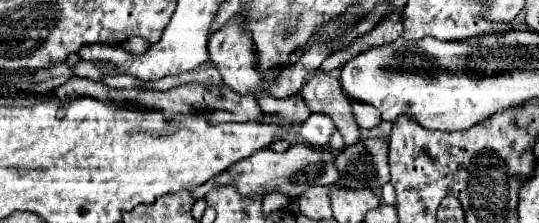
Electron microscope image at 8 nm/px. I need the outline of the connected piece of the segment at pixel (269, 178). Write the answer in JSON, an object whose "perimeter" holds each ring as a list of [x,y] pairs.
{"perimeter":[[[294,144],[286,152],[258,150],[256,154],[236,162],[236,166],[230,166],[228,170],[224,170],[222,174],[212,178],[210,182],[194,188],[192,196],[198,200],[198,198],[204,198],[206,192],[210,192],[214,186],[234,184],[240,190],[242,196],[256,194],[256,192],[268,194],[268,192],[280,190],[282,194],[292,198],[292,196],[304,194],[310,186],[330,186],[330,184],[336,184],[338,178],[340,178],[340,172],[336,168],[336,154],[334,154],[334,150],[316,148],[316,146],[308,146],[308,144]]]}

